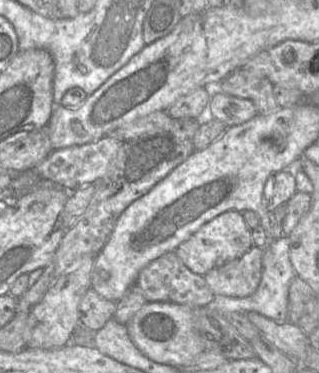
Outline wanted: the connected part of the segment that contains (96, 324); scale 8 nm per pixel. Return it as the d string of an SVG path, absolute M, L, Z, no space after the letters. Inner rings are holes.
M90 288L79 304L79 324L91 331L98 331L113 318L116 309L117 302L103 298Z

